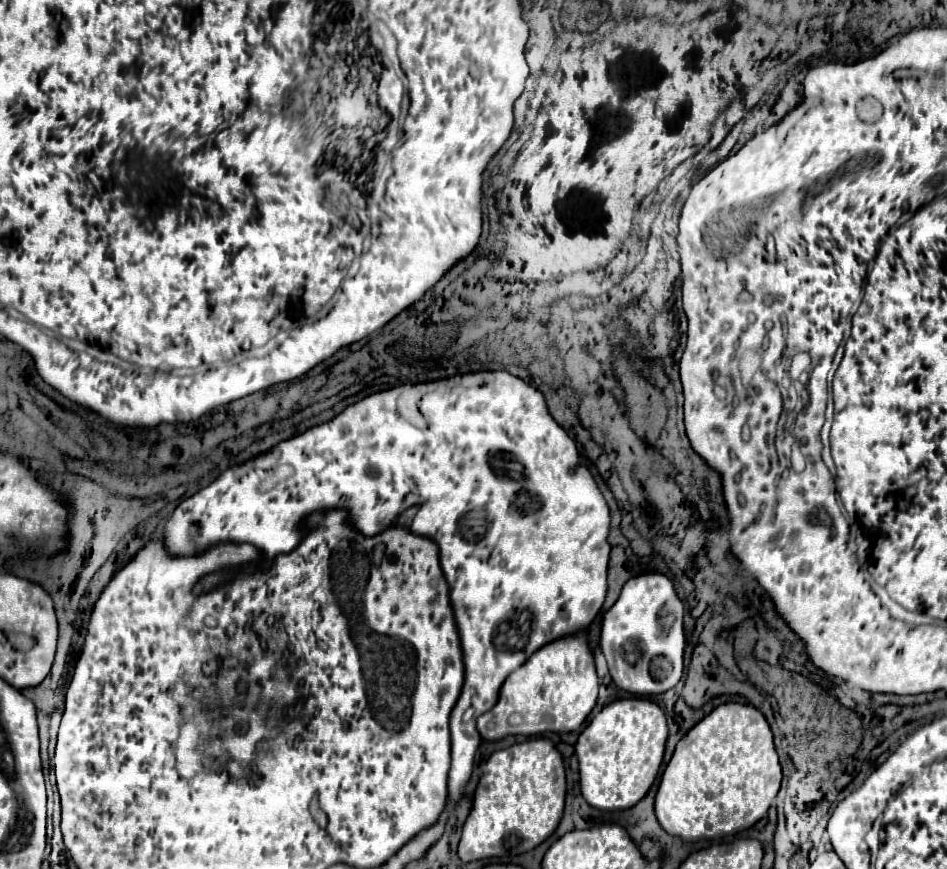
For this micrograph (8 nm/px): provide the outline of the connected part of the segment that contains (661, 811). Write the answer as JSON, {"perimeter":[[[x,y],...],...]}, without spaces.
{"perimeter":[[[721,704],[675,746],[655,798],[661,828],[683,840],[737,834],[757,824],[773,804],[781,766],[765,716],[749,704]]]}

